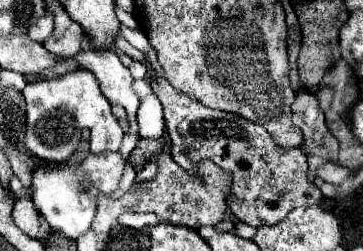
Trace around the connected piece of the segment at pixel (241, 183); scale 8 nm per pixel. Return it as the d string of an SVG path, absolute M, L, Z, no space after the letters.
M166 79L156 81L160 85L158 99L164 107L166 131L172 141L172 159L190 173L196 171L202 159L210 159L224 171L230 171L232 185L226 205L242 223L252 227L274 225L284 221L292 209L310 207L322 199L320 189L308 181L308 163L300 149L280 149L262 125L234 113L210 109L178 93Z

